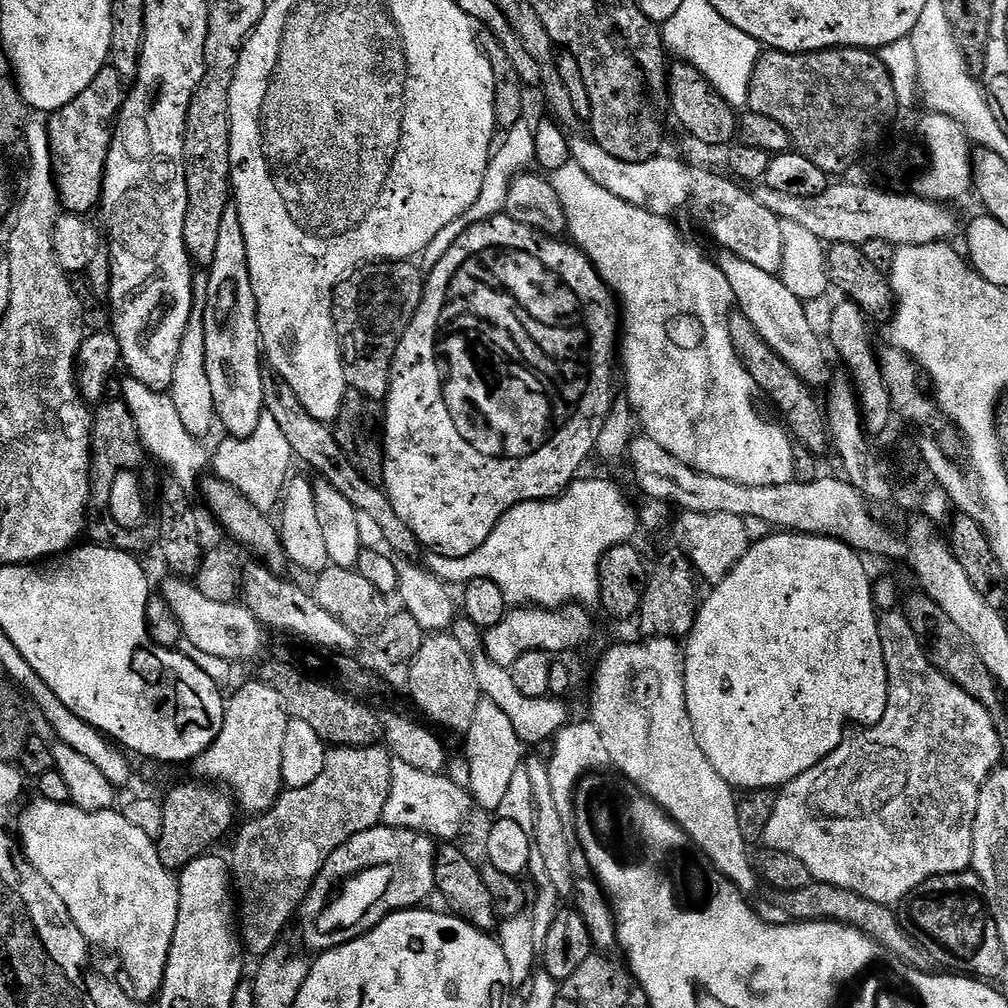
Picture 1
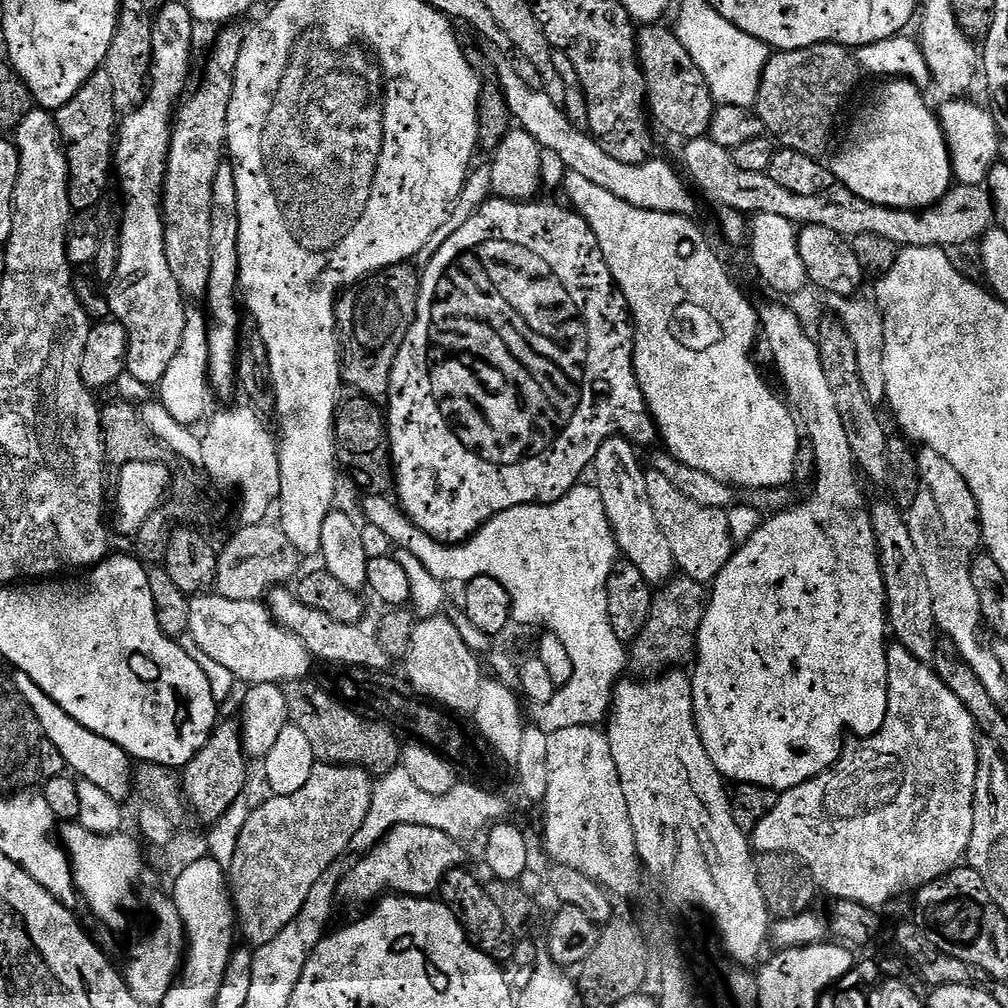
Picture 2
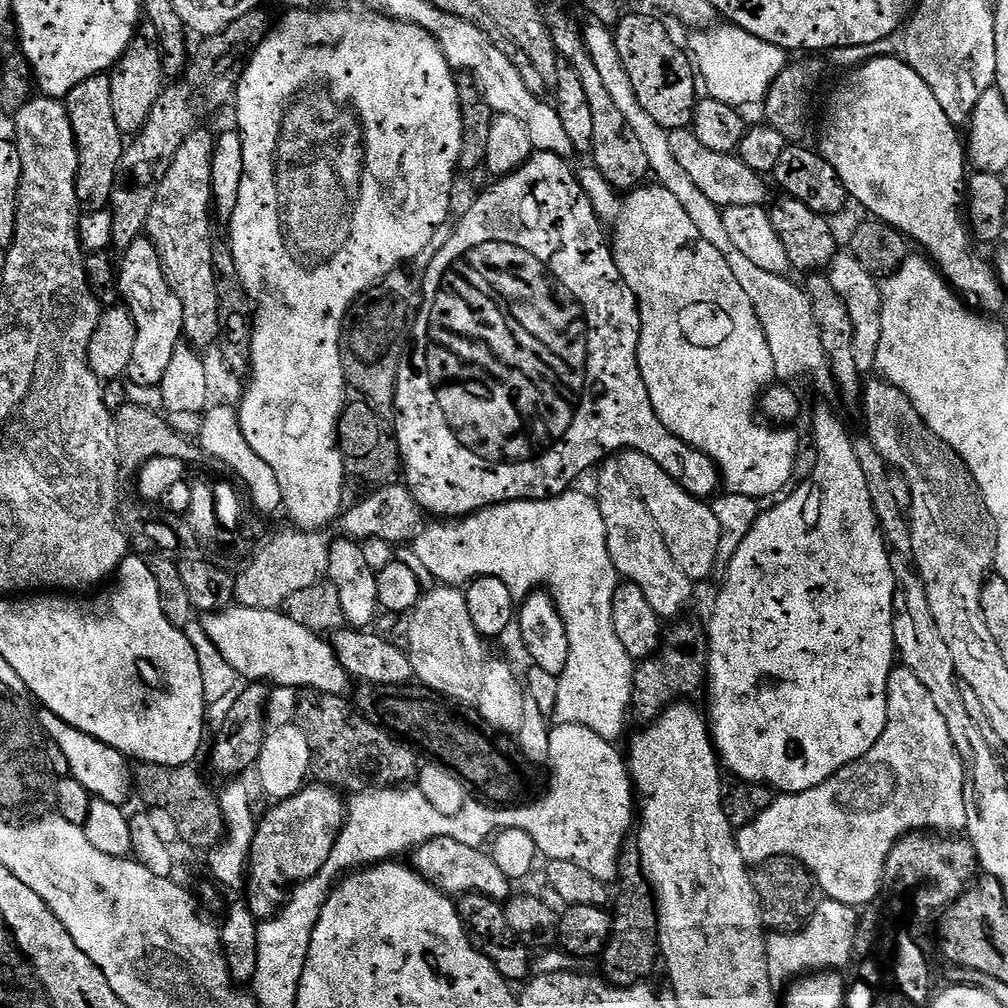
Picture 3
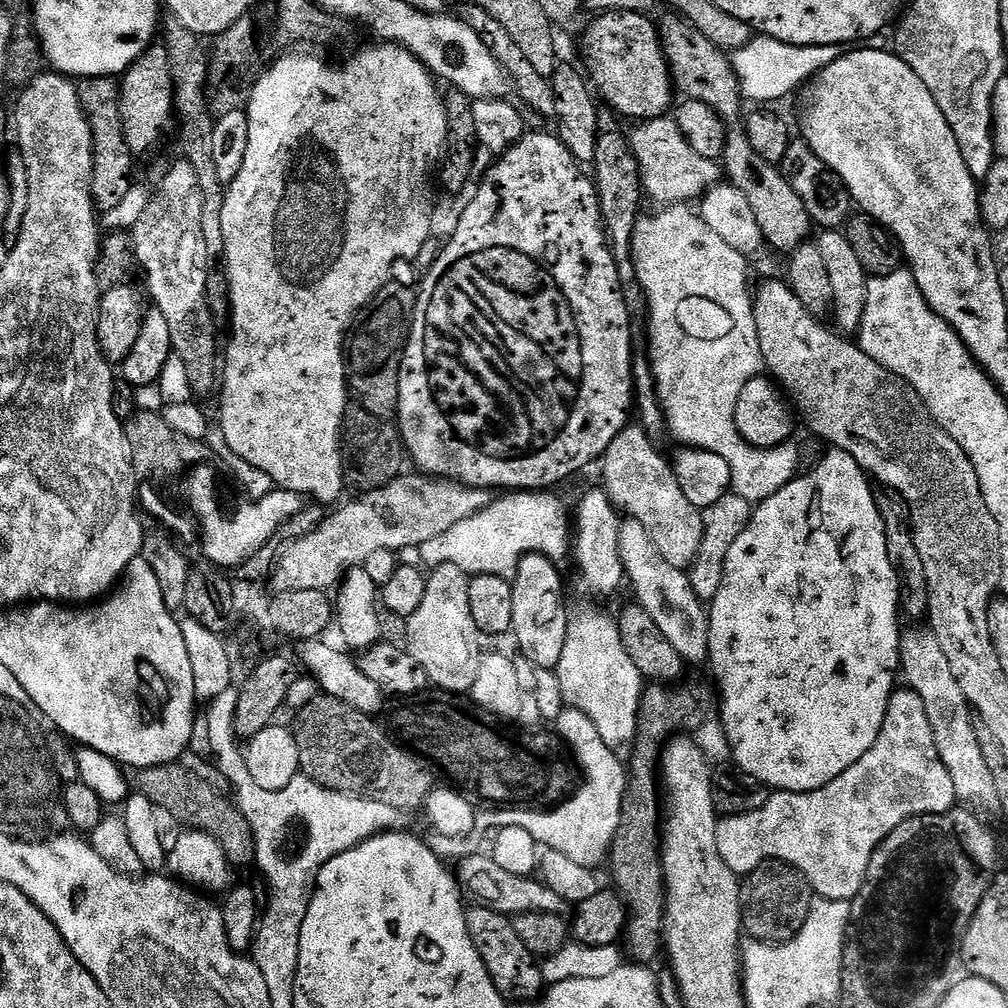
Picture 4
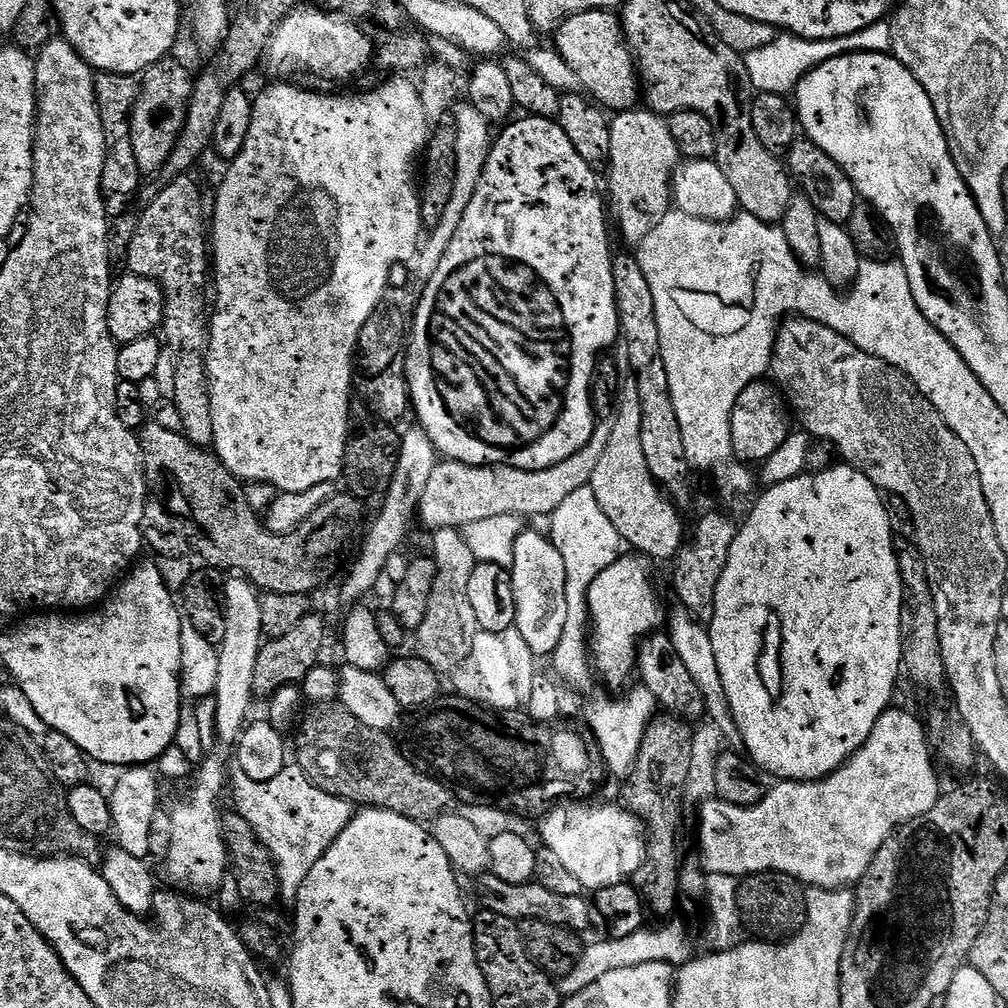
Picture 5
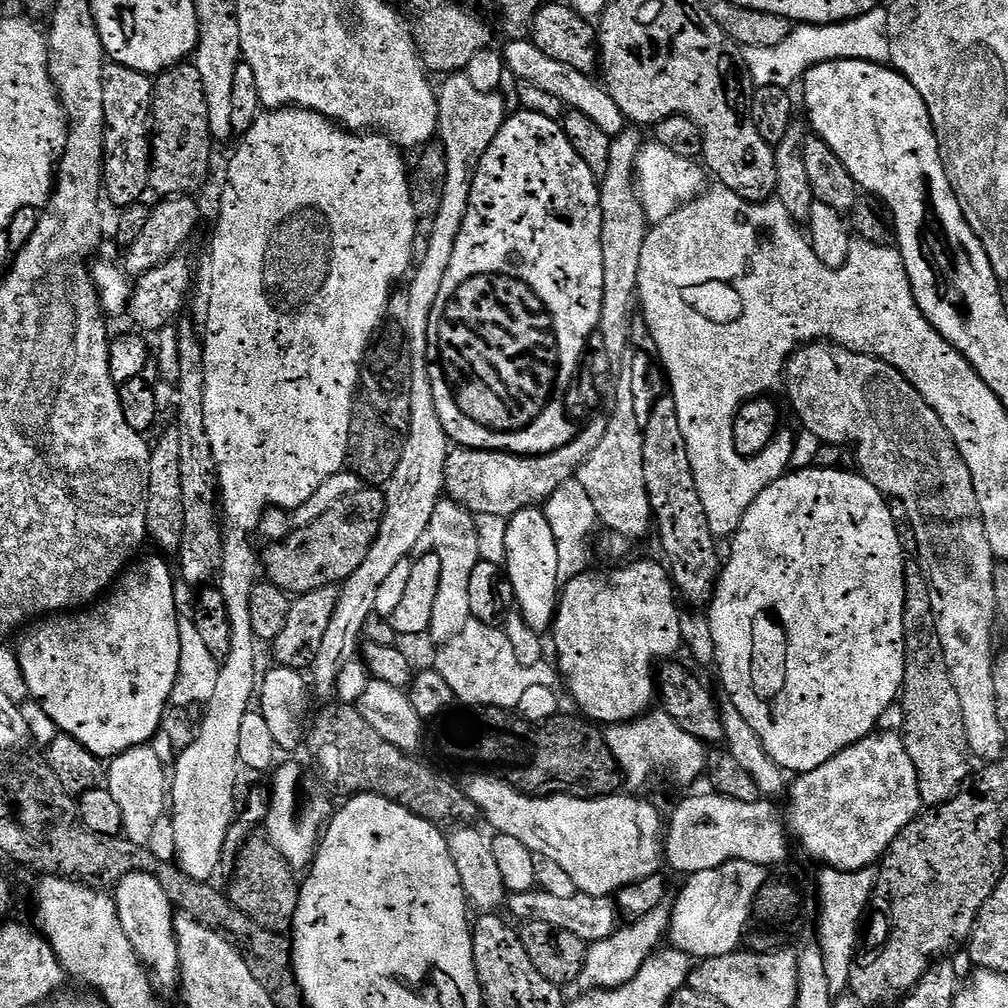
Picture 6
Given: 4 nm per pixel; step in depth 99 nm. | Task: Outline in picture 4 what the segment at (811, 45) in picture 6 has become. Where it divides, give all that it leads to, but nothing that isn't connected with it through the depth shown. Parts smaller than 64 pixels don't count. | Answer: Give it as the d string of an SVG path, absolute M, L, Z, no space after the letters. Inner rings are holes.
M757 35L741 49L733 51L730 59L732 69L740 83L743 99L757 100L757 105L768 106L771 100L780 100L788 96L796 87L807 85L813 76L817 76L830 62L842 58L846 51L843 44L819 44L818 46L798 46L778 42L769 36Z

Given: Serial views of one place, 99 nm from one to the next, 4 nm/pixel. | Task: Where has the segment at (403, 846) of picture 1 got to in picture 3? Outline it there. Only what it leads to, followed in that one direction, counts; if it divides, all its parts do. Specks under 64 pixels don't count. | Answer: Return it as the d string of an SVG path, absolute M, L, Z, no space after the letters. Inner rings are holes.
M434 838L430 842L420 844L411 853L411 867L415 868L425 880L431 880L441 892L459 898L468 892L477 892L486 898L504 902L513 895L514 884L494 862L491 854L484 848L466 846L463 842L454 842L454 838Z

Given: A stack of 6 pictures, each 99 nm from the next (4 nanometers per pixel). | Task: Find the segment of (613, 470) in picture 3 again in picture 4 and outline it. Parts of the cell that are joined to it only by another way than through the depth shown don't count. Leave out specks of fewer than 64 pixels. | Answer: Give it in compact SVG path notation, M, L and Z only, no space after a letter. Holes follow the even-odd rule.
M632 517L621 521L619 542L625 577L636 592L635 601L654 619L658 630L685 663L707 663L710 658L708 615L703 601L691 586L689 575L683 569L670 566L670 562L663 558L658 546L650 538L649 531Z

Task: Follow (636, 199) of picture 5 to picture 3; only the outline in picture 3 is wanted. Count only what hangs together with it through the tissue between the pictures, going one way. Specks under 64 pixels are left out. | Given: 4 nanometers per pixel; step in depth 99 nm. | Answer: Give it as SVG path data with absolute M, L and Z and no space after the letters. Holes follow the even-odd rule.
M673 128L669 131L670 150L678 160L678 166L686 170L694 186L710 198L719 208L741 208L742 206L764 206L769 203L768 184L763 175L740 161L736 154L714 154L714 150L706 150L702 142L688 128ZM768 200L768 201L767 201Z

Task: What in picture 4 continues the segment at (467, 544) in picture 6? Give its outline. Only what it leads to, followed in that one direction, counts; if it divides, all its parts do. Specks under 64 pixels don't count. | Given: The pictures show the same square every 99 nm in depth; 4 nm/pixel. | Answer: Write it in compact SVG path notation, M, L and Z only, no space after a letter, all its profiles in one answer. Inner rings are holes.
M453 564L431 569L422 603L412 616L407 617L408 653L418 666L422 666L422 670L426 670L429 681L437 689L457 694L471 693L482 659L478 648L480 631L478 626L474 626L474 618L470 614L469 579L467 572Z

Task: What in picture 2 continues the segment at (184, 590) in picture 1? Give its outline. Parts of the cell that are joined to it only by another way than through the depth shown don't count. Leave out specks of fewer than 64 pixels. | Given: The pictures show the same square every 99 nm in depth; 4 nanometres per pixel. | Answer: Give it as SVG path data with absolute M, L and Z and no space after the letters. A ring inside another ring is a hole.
M215 594L193 596L190 599L190 626L188 634L194 636L194 641L202 648L203 653L219 665L230 670L230 674L244 686L253 684L279 684L283 685L290 680L303 680L309 675L308 672L314 665L314 657L306 650L306 646L294 634L281 628L272 619L272 613L261 601L234 602L230 598L222 598Z

